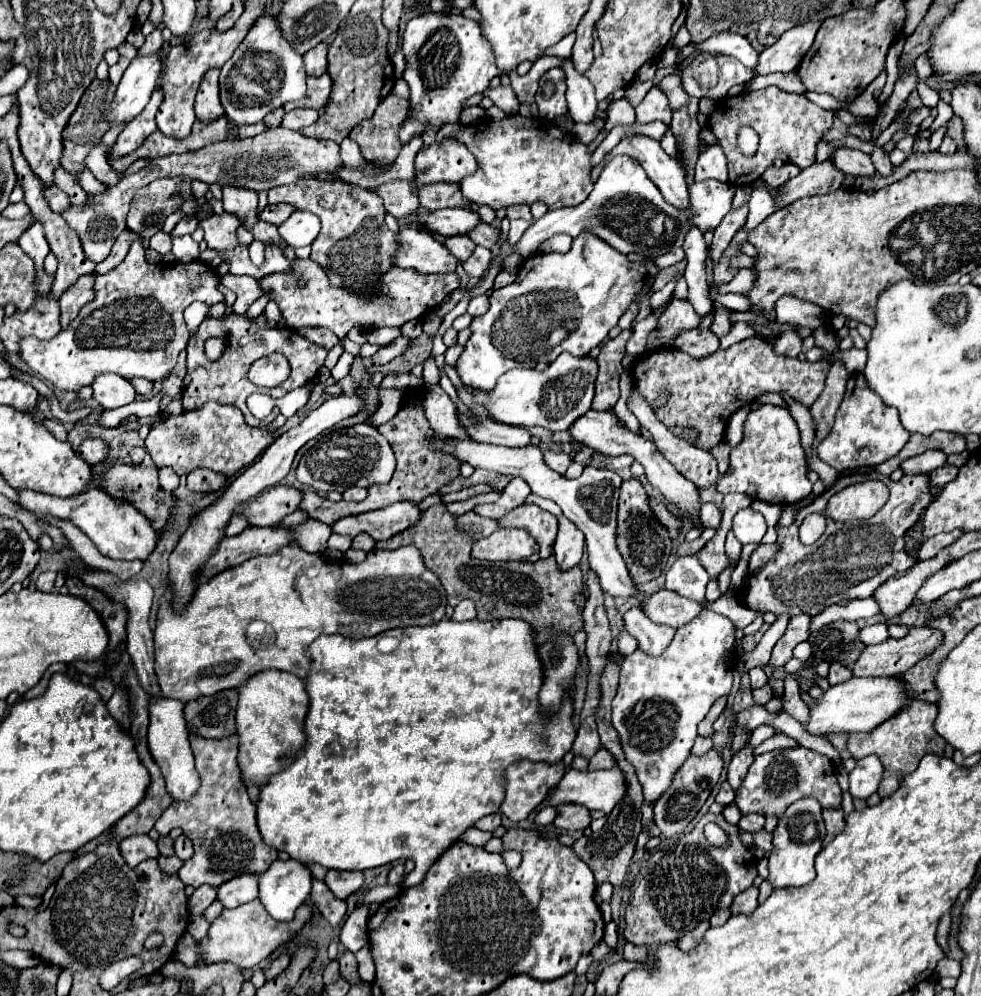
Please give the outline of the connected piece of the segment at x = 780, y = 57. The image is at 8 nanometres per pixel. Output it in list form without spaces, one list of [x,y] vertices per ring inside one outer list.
[[[808,21],[788,29],[774,45],[770,45],[760,53],[758,65],[756,69],[752,69],[754,77],[776,73],[776,71],[782,71],[782,73],[794,71],[800,65],[804,53],[810,49],[820,23],[822,21]]]

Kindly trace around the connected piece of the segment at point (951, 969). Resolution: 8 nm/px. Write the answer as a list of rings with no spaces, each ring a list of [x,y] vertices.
[[[944,957],[944,959],[938,963],[936,973],[938,973],[938,977],[954,977],[954,979],[958,979],[960,973],[962,973],[962,965],[960,965],[960,961],[954,961],[954,959]]]

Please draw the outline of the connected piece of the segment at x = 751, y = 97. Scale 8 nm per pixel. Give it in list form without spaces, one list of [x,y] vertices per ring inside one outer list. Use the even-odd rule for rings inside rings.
[[[770,85],[760,91],[746,91],[736,97],[724,97],[724,101],[718,101],[714,113],[708,117],[708,127],[718,137],[718,143],[724,147],[730,171],[728,181],[736,185],[742,177],[748,177],[750,183],[754,183],[776,159],[782,159],[784,163],[794,163],[802,169],[812,165],[816,157],[816,145],[830,131],[834,119],[834,111],[820,109],[802,95],[786,93]],[[744,125],[752,127],[760,137],[758,151],[752,157],[744,155],[738,145],[738,131]]]

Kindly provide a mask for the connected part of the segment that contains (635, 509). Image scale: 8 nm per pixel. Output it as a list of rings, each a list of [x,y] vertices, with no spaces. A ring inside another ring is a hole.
[[[638,479],[622,481],[620,499],[618,499],[618,519],[634,519],[634,521],[618,521],[618,527],[616,527],[616,545],[626,561],[630,577],[636,583],[658,579],[668,565],[672,541],[668,535],[668,529],[660,525],[660,521],[656,519],[650,507],[650,497]]]

